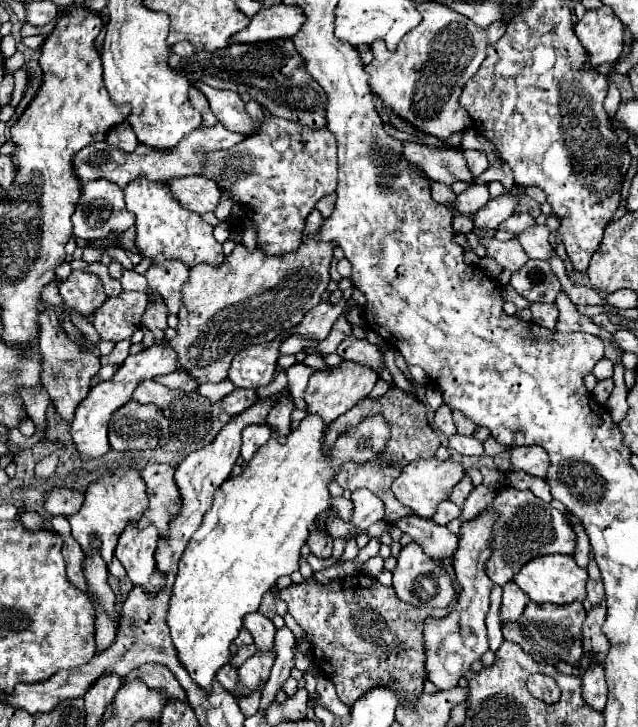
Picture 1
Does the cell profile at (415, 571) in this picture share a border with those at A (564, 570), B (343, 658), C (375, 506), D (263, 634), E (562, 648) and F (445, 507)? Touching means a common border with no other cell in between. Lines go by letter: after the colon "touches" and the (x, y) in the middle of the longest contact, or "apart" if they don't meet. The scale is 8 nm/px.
A: apart
B: touches (408, 603)
C: apart
D: apart
E: apart
F: apart

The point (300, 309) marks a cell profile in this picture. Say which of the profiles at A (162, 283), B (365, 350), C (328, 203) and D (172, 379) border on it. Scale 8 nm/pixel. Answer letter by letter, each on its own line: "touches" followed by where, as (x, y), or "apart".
A: touches (180, 290)
B: apart
C: touches (320, 212)
D: touches (189, 375)

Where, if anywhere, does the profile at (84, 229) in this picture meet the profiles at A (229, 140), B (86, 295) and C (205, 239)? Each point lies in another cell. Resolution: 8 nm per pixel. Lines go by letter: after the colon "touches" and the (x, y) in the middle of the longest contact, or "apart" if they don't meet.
A: touches (105, 179)
B: apart
C: touches (128, 209)

